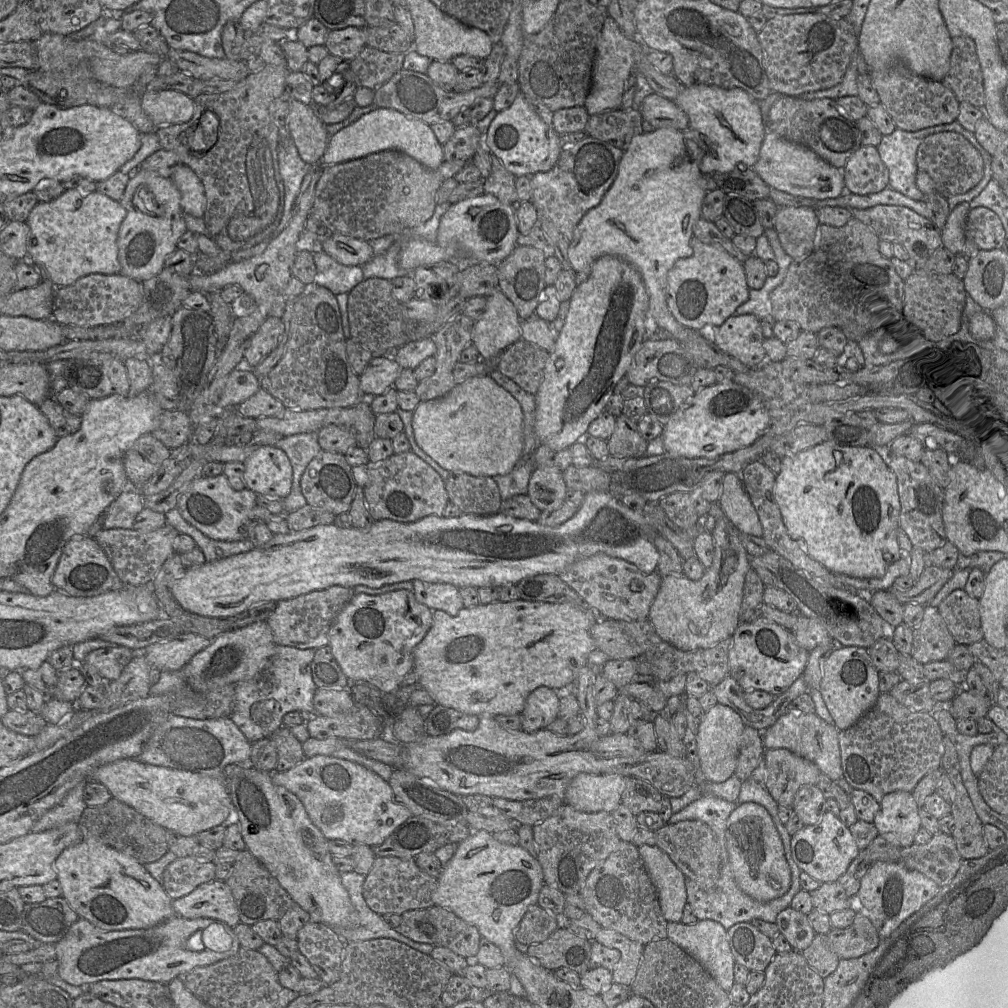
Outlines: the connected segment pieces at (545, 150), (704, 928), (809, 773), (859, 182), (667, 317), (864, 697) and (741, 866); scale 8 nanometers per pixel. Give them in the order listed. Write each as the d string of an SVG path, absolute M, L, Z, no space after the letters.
M522 93L517 95L508 108L497 113L484 132L484 140L490 152L515 177L549 171L556 164L561 153L560 135L552 125L538 117L529 107Z
M710 919L699 920L695 924L668 922L667 939L695 958L725 991L731 989L735 983L735 960L727 941L727 929L722 924Z
M787 749L765 750L763 765L766 788L779 806L792 807L798 790L815 785L822 774L816 764Z
M861 146L842 168L846 188L854 194L877 193L889 186L889 171L877 146Z
M658 128L651 132L644 132L635 136L630 142L628 148L623 153L623 156L619 163L618 173L613 184L605 193L600 203L594 208L591 208L589 211L587 211L585 215L581 218L581 220L578 222L574 229L573 237L569 243L568 248L568 260L571 264L572 270L575 271L577 285L583 282L589 276L593 263L603 255L613 255L620 257L628 263L630 263L633 267L635 267L640 273L645 287L647 289L649 314L656 321L659 330L667 332L672 339L675 339L677 341L684 341L690 335L691 331L688 328L685 328L684 326L679 324L672 316L667 307L666 280L667 274L671 270L675 262L679 259L692 256L694 252L691 246L691 239L693 237L693 227L696 221L701 217L701 205L703 198L706 194L705 182L703 178L704 175L699 170L699 164L701 162L702 157L702 148L700 148L698 144L695 143L693 140L685 137L683 132L673 128Z
M840 646L825 661L818 690L833 724L842 731L855 724L876 703L880 695L879 671L872 664L866 648Z
M748 802L732 811L726 823L726 848L733 878L745 894L767 902L787 892L791 884L791 870L782 839L765 807Z

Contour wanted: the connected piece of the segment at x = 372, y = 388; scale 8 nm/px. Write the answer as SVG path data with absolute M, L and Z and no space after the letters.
M389 355L372 358L359 376L360 388L368 398L385 393L393 388L393 383L403 368Z

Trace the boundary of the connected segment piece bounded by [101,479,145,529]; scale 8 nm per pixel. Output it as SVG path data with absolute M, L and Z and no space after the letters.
M127 479L125 490L102 513L103 529L133 529L137 514L145 507L139 488Z

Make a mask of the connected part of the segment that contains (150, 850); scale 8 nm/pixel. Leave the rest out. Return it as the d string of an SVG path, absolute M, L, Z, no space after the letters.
M111 798L101 806L87 806L78 824L84 838L93 838L133 857L143 865L157 861L169 851L166 829L116 798Z

